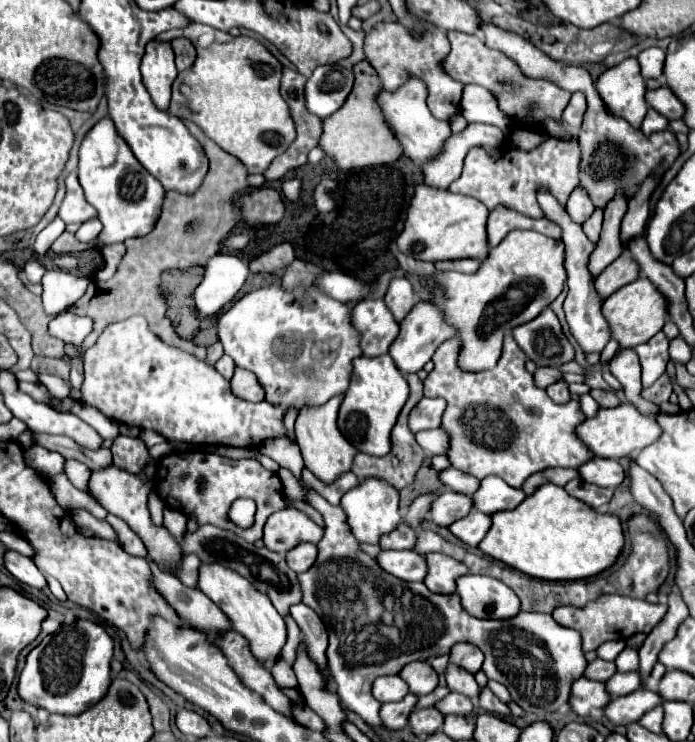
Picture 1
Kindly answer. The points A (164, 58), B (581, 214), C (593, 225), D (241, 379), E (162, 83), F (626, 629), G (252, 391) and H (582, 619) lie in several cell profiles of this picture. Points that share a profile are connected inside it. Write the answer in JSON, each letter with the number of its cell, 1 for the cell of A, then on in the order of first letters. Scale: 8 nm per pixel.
{"A":1,"B":2,"C":3,"D":4,"E":1,"F":5,"G":4,"H":5}

